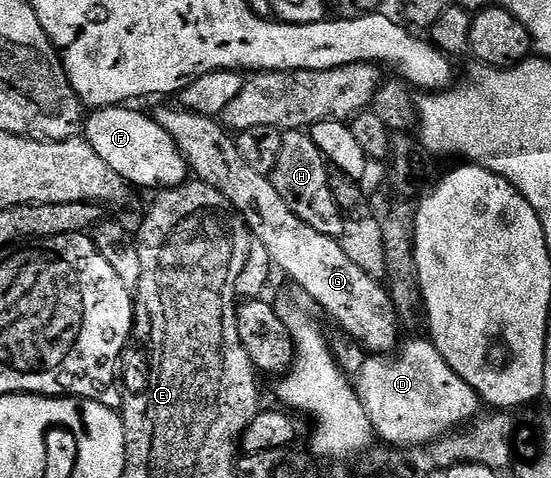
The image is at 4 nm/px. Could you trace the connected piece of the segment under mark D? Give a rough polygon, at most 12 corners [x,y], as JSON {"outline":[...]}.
{"outline":[[412,336],[391,356],[338,354],[392,448],[471,423],[480,397]]}

